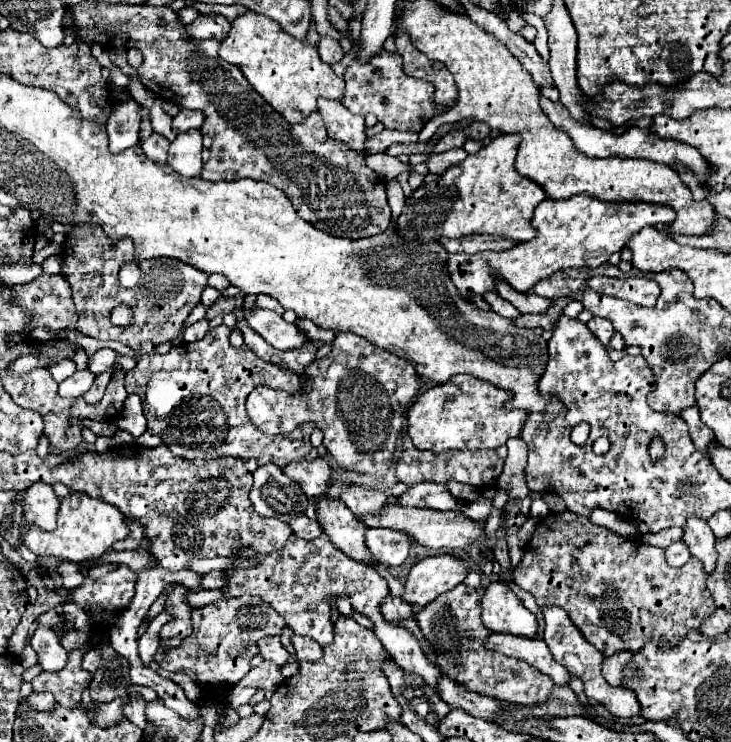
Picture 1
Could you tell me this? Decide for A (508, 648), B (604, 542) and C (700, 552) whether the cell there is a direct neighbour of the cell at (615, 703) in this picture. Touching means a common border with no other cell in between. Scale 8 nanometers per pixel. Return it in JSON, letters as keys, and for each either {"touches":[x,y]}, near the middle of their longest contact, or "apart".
{"A":{"touches":[554,658]},"B":{"touches":[577,628]},"C":"apart"}

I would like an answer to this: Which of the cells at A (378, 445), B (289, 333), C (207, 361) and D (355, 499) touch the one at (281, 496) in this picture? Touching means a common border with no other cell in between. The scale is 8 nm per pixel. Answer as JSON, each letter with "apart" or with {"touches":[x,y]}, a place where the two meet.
{"A":"apart","B":"apart","C":{"touches":[273,464]},"D":"apart"}

